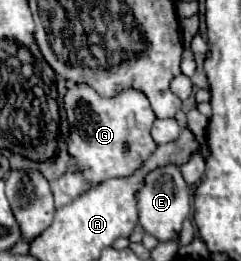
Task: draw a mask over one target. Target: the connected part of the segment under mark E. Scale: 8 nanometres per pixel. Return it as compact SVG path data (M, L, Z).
M164 165L162 169L154 169L146 175L146 181L142 189L136 193L138 213L140 213L140 225L146 233L154 235L158 241L170 241L178 235L182 229L182 221L190 213L190 191L188 183L184 181L180 173L180 165Z

